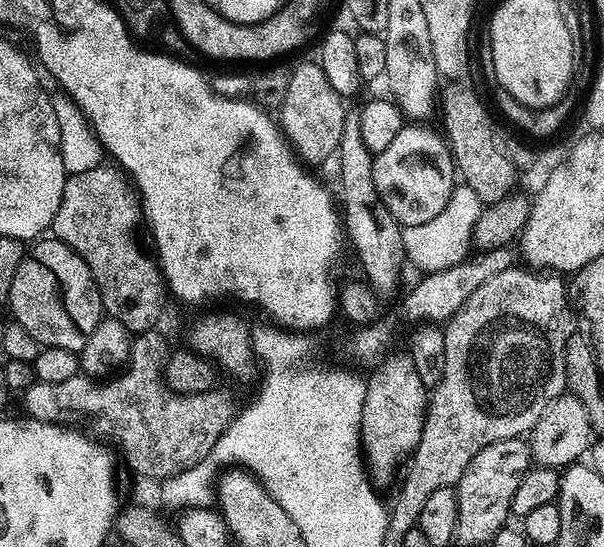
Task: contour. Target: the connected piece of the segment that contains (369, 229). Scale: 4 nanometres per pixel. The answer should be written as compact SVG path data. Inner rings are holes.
M348 110L344 113L344 125L342 126L342 138L334 153L335 163L340 163L340 196L338 192L338 204L342 209L342 228L346 233L346 240L352 243L356 256L360 259L360 268L364 271L363 279L377 293L392 292L396 283L400 280L400 271L406 268L404 254L404 233L402 226L390 214L387 204L380 197L380 191L376 189L374 182L373 153L366 150L366 144L362 142L362 130L360 129L360 113L356 110Z

